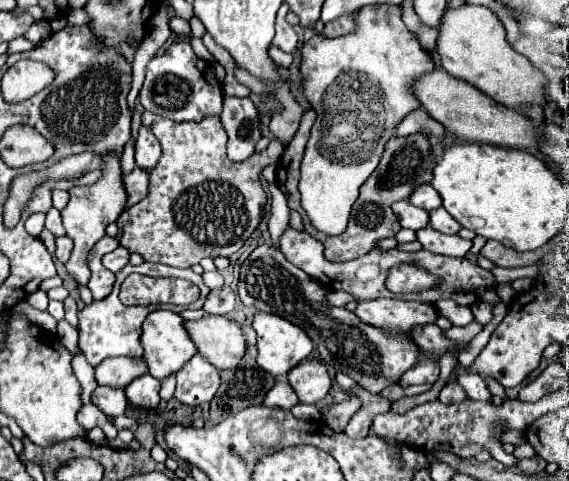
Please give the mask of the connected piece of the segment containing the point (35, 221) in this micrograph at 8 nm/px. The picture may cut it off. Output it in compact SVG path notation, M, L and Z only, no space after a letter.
M37 213L37 215L31 215L31 217L25 221L25 229L27 229L27 233L31 233L33 237L39 237L39 233L43 231L43 223L45 223L45 215Z

